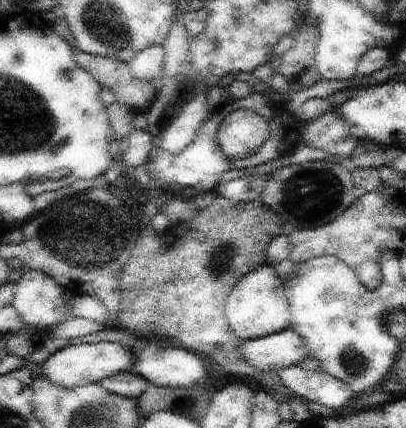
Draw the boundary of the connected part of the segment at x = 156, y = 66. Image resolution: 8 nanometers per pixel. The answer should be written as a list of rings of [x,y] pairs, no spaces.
[[[151,45],[138,52],[130,62],[131,72],[142,81],[159,83],[163,76],[165,49]]]

